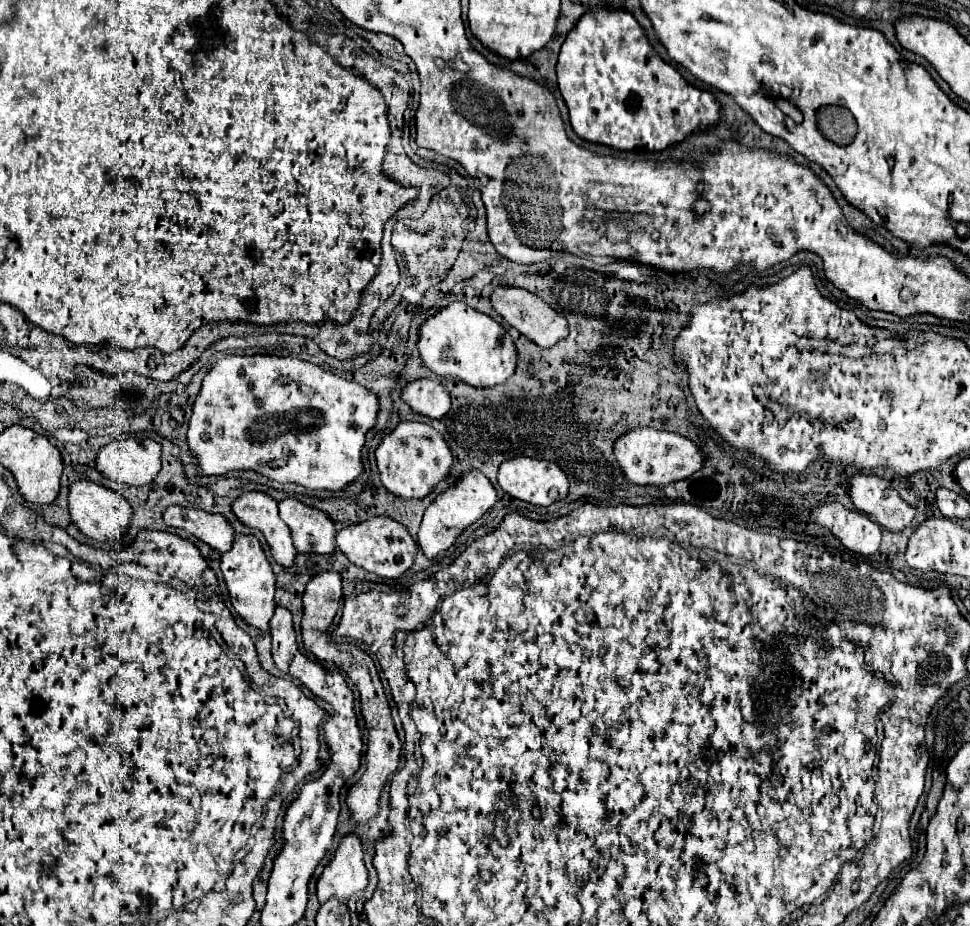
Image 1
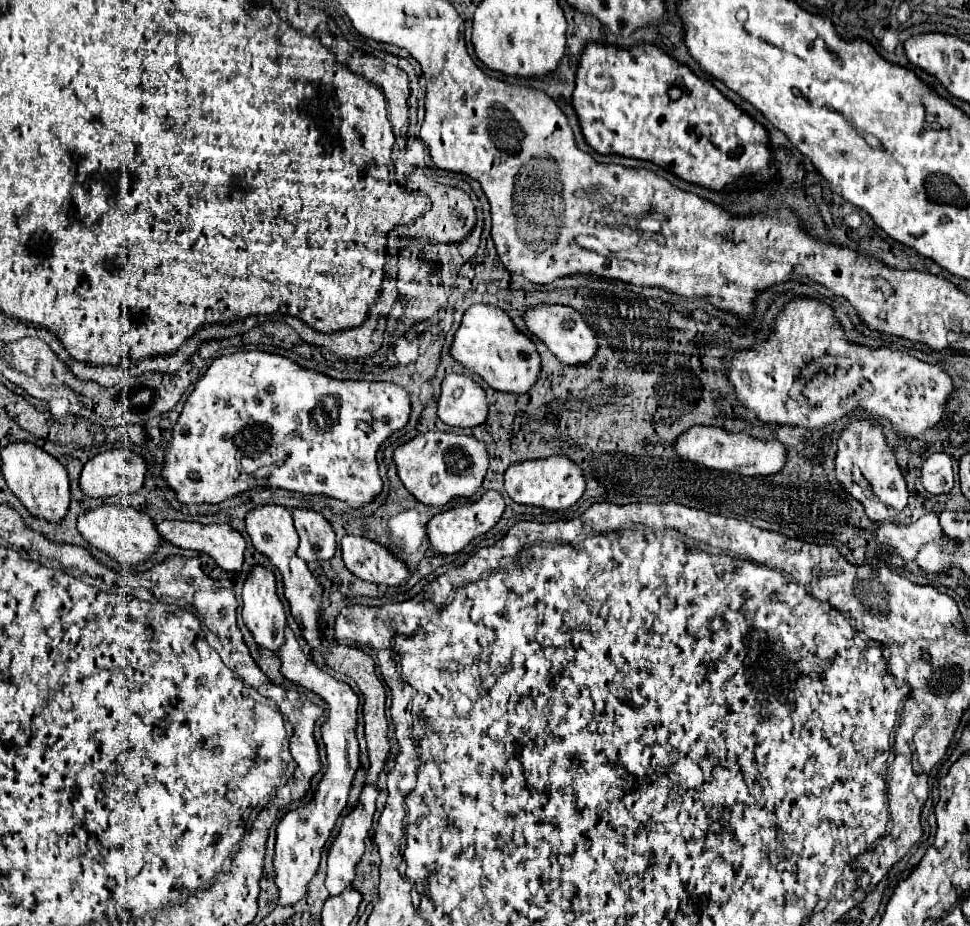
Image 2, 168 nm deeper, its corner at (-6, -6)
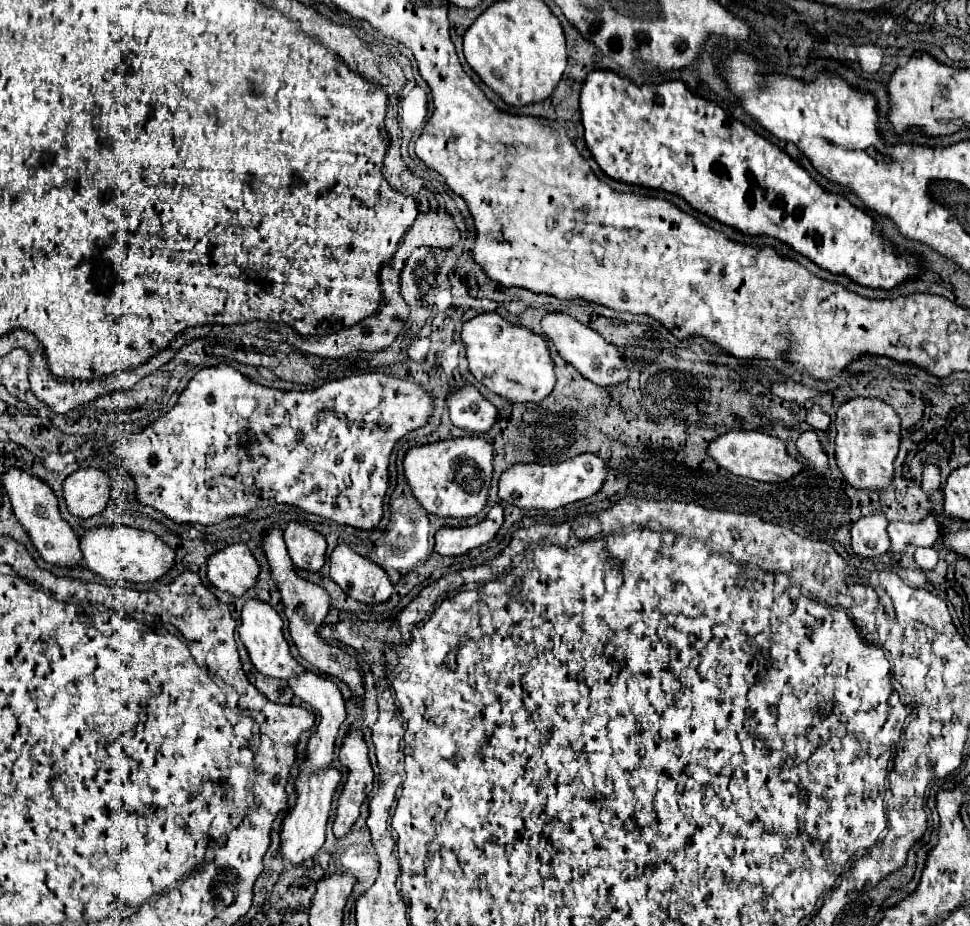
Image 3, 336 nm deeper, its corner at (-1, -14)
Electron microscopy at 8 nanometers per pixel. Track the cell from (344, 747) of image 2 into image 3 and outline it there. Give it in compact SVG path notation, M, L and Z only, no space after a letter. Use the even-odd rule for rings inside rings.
M304 670L302 674L296 674L288 680L292 692L310 704L314 710L320 710L320 722L316 726L316 732L308 740L306 748L306 762L300 764L296 788L298 788L298 802L296 806L286 814L280 828L280 852L284 860L284 870L294 870L304 866L306 860L314 858L320 848L324 846L326 836L326 824L332 812L332 802L336 798L336 792L342 782L342 772L332 766L334 760L334 748L336 748L336 736L340 726L346 720L346 702L342 692L334 682L328 682L326 678L316 676L310 670Z

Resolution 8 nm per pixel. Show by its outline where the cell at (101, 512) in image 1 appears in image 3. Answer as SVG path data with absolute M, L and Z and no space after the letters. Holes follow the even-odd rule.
M100 524L90 528L80 538L80 550L84 564L102 576L104 580L130 580L130 582L154 582L164 576L174 564L174 550L158 538L154 532L124 528L124 526L108 526Z

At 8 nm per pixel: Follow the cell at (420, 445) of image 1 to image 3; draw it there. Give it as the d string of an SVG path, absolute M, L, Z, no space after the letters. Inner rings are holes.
M454 438L414 446L404 456L404 478L428 514L468 518L476 516L486 504L492 480L492 456L494 448L482 438Z

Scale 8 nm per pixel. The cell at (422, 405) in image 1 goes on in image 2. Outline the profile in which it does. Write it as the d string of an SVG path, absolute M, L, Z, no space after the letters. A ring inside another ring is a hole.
M449 374L441 384L437 414L449 426L479 426L487 420L485 390L471 376Z

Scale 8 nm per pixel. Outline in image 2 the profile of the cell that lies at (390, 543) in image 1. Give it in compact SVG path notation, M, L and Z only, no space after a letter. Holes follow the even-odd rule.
M343 536L341 556L351 574L365 582L401 586L409 572L405 564L395 558L387 548L361 536Z

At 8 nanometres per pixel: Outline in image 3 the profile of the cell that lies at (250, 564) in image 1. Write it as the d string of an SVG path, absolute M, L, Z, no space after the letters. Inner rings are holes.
M250 598L246 600L244 608L242 608L242 624L240 624L240 640L244 642L252 664L256 666L256 670L264 676L272 676L272 678L290 678L294 674L300 674L300 670L304 670L302 664L298 664L292 654L290 654L290 644L286 642L284 634L282 634L282 620L278 616L278 612L264 600L260 598Z

